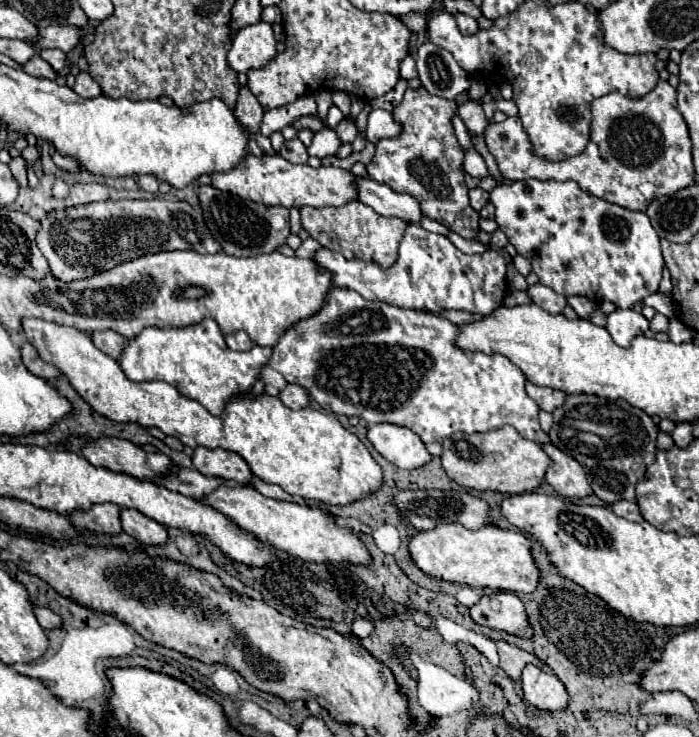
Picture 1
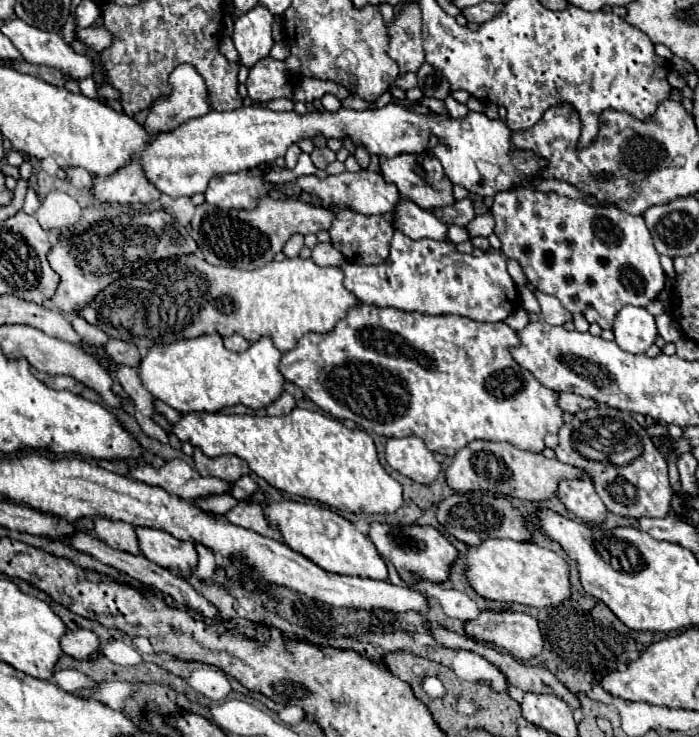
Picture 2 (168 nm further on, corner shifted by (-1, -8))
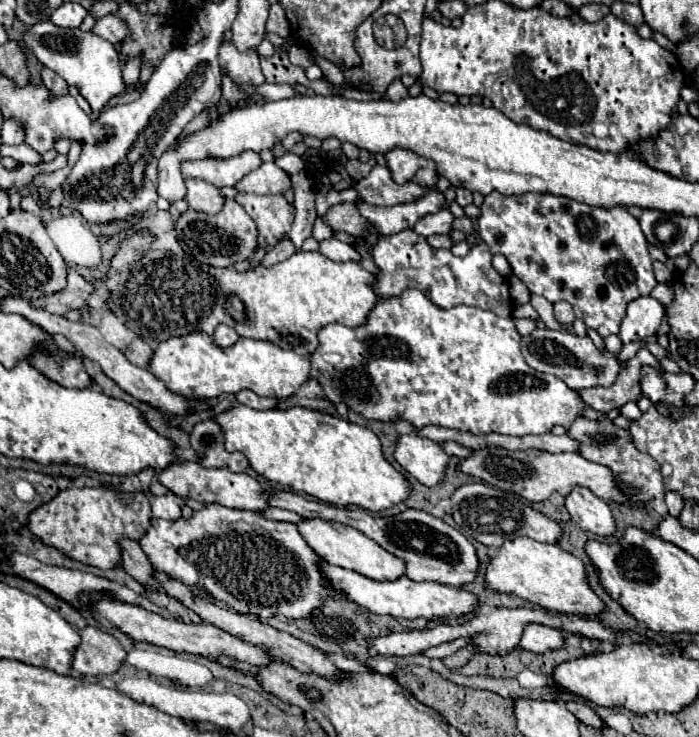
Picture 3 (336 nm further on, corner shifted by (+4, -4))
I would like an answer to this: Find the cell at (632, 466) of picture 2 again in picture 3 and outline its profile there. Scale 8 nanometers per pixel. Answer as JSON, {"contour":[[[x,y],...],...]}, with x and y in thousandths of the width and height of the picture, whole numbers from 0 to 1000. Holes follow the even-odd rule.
{"contour":[[[825,567],[820,573],[820,578],[811,583],[811,589],[823,597],[828,597],[831,602],[831,616],[840,624],[866,630],[877,638],[880,649],[886,651],[888,662],[903,673],[906,681],[920,681],[926,684],[928,678],[940,676],[940,673],[951,673],[948,665],[948,646],[943,638],[943,630],[923,613],[914,613],[906,605],[906,597],[900,592],[897,583],[883,581],[874,570],[845,570],[845,567]]]}

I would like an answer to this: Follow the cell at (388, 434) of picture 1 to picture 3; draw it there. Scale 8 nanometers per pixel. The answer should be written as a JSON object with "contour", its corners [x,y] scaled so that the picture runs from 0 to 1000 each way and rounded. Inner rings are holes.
{"contour":[[[582,589],[568,597],[565,624],[602,657],[625,659],[637,649],[642,619],[625,600],[597,589]]]}

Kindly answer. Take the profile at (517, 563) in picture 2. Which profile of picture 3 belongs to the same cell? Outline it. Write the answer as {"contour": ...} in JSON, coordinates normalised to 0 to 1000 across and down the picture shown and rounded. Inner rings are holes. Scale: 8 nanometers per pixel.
{"contour":[[[737,730],[722,735],[705,749],[705,760],[697,768],[694,790],[697,798],[708,803],[737,806],[785,830],[831,833],[848,839],[866,828],[863,814],[845,801],[840,790],[837,765],[797,738],[780,738],[760,730]]]}

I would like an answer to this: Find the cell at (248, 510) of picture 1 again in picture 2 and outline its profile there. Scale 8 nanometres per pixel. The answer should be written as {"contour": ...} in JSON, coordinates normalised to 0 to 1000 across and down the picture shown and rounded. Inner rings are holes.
{"contour":[[[389,681],[375,684],[375,695],[383,706],[383,711],[403,725],[403,735],[415,741],[418,746],[435,752],[441,760],[452,763],[461,773],[492,779],[492,782],[515,782],[515,784],[532,784],[532,787],[552,787],[555,771],[549,760],[541,754],[538,741],[529,735],[524,725],[518,725],[501,706],[481,697],[472,689],[441,684],[441,681]]]}

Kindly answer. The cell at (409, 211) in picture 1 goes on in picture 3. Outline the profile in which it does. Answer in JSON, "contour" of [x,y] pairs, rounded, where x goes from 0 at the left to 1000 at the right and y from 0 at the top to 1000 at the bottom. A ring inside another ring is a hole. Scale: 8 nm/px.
{"contour":[[[634,282],[622,290],[614,290],[614,293],[605,293],[597,304],[594,304],[594,315],[599,320],[617,320],[617,318],[642,318],[645,315],[645,304],[648,304],[651,293]]]}

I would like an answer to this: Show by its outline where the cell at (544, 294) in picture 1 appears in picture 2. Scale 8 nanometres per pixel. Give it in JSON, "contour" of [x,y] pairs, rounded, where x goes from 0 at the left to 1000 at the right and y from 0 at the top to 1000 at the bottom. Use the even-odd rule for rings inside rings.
{"contour":[[[764,396],[764,402],[767,402],[767,407],[773,410],[773,418],[775,418],[775,431],[778,431],[778,437],[784,437],[784,440],[807,440],[807,437],[813,437],[813,434],[818,434],[818,426],[793,404],[793,402],[787,402],[787,399],[778,399],[778,396]]]}

